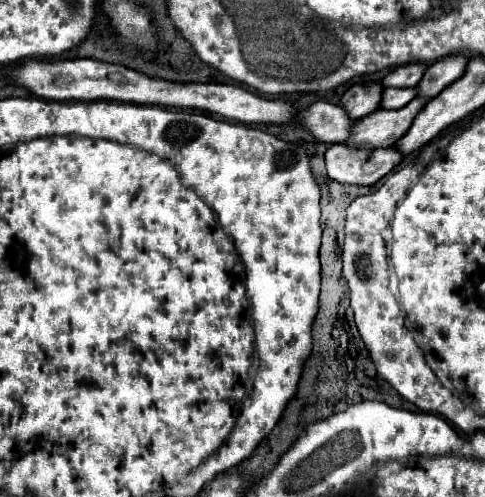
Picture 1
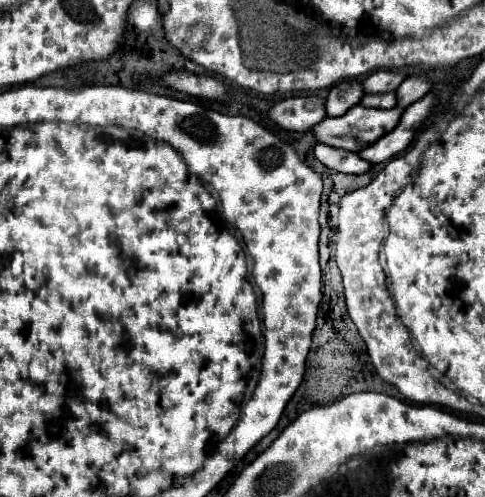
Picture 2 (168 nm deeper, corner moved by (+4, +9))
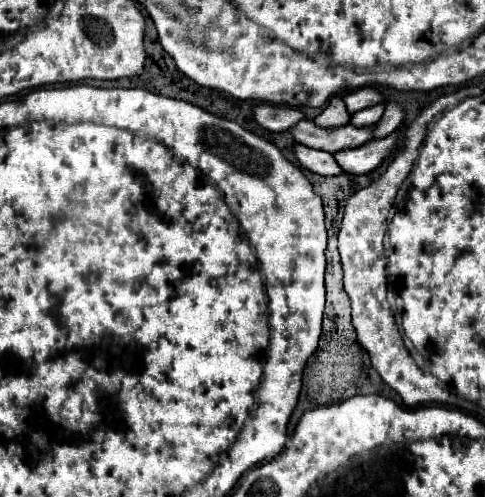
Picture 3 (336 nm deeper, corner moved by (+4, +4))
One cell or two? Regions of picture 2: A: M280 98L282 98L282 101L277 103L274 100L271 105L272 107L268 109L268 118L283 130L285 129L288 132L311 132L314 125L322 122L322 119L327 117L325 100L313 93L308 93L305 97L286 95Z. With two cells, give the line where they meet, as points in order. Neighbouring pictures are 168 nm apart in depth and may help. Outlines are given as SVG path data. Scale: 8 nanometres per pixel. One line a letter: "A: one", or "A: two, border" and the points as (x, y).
A: one

